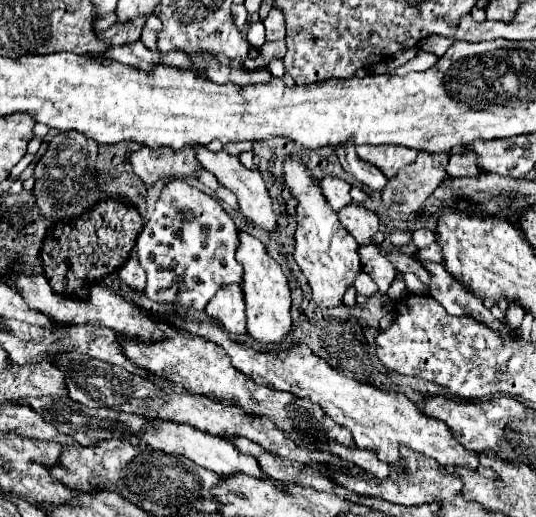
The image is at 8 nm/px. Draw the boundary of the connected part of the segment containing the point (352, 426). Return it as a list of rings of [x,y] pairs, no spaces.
[[[173,317],[171,319],[177,329],[185,329],[189,333],[201,335],[209,339],[217,339],[217,343],[225,349],[225,353],[231,357],[231,363],[245,375],[249,375],[257,385],[265,385],[269,389],[287,391],[295,397],[309,397],[311,401],[319,403],[323,411],[327,411],[329,417],[333,417],[339,425],[347,427],[353,433],[355,445],[359,449],[373,449],[377,457],[385,463],[389,463],[393,469],[403,471],[405,459],[401,457],[399,449],[401,445],[409,447],[411,451],[417,451],[425,457],[433,457],[441,467],[467,467],[477,469],[477,455],[467,451],[453,435],[453,431],[433,417],[427,417],[411,399],[407,399],[403,393],[385,393],[373,385],[351,381],[337,373],[331,365],[327,365],[323,359],[311,353],[307,345],[297,345],[291,351],[255,351],[247,347],[245,343],[237,343],[225,333],[217,331],[217,327],[209,323],[197,323],[189,321],[187,317]]]

